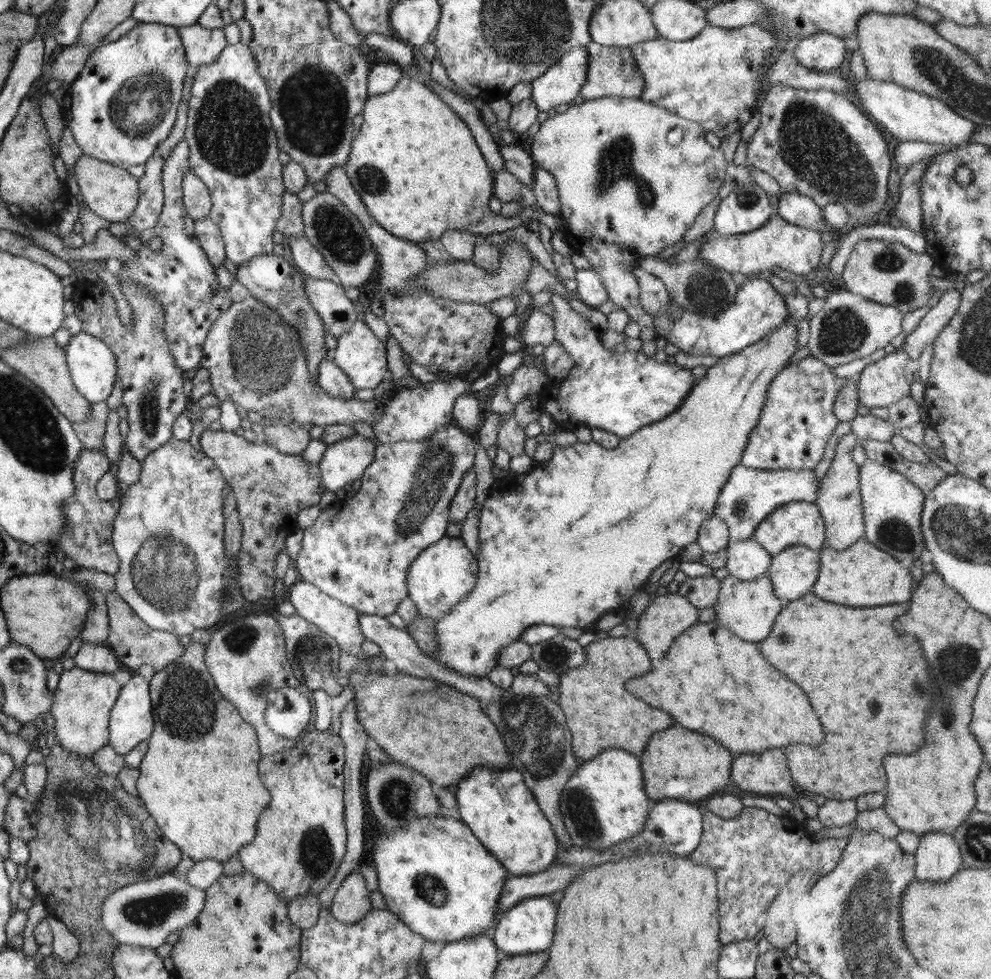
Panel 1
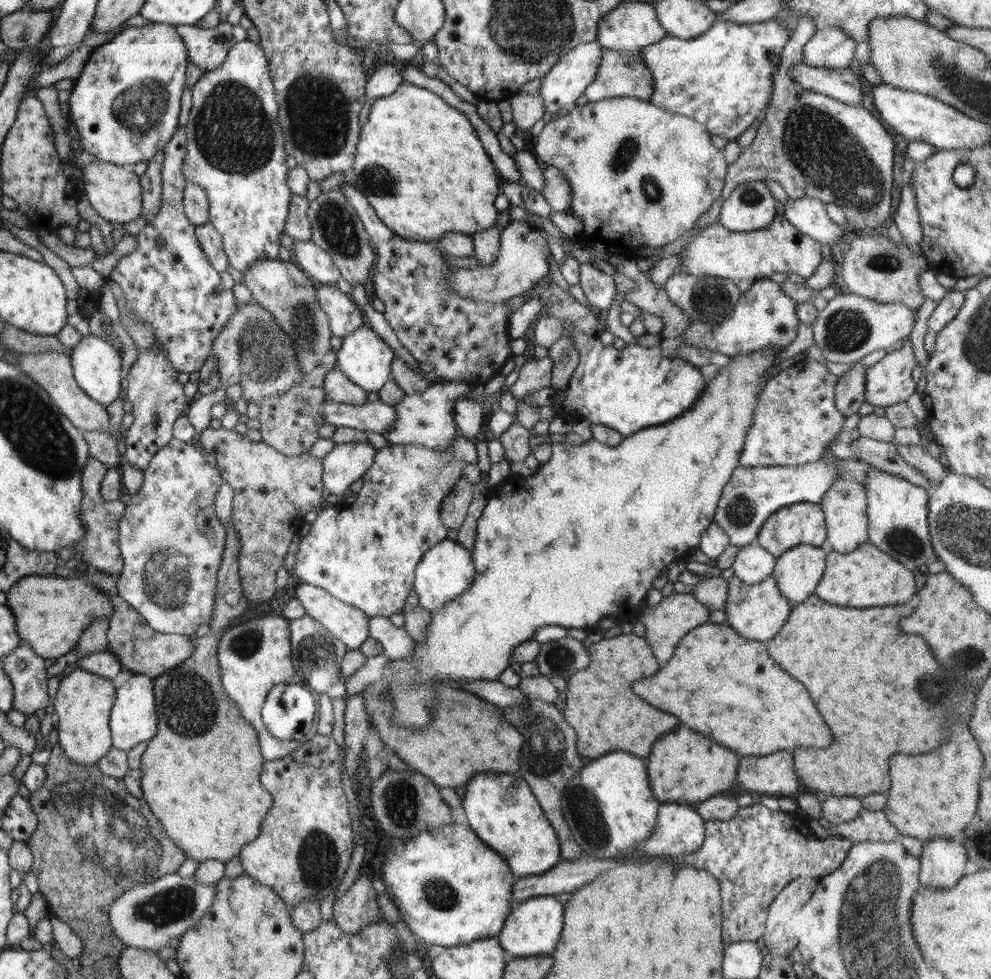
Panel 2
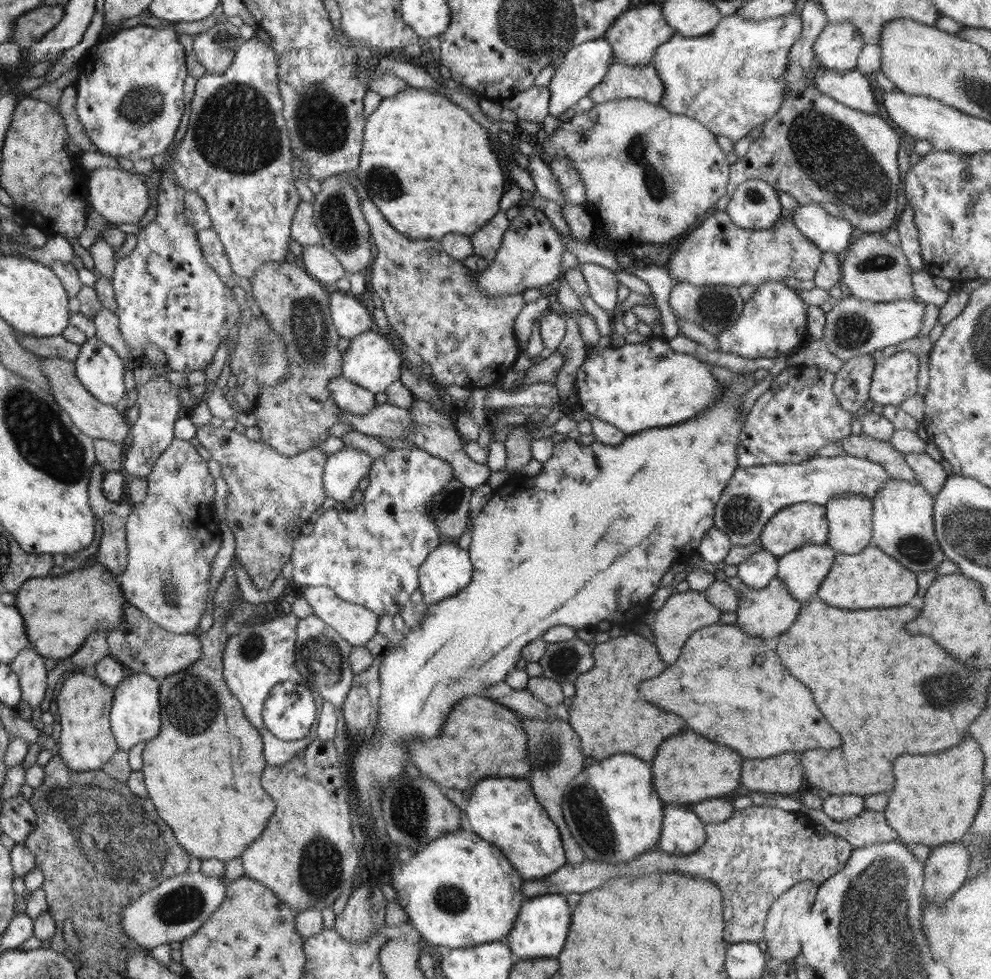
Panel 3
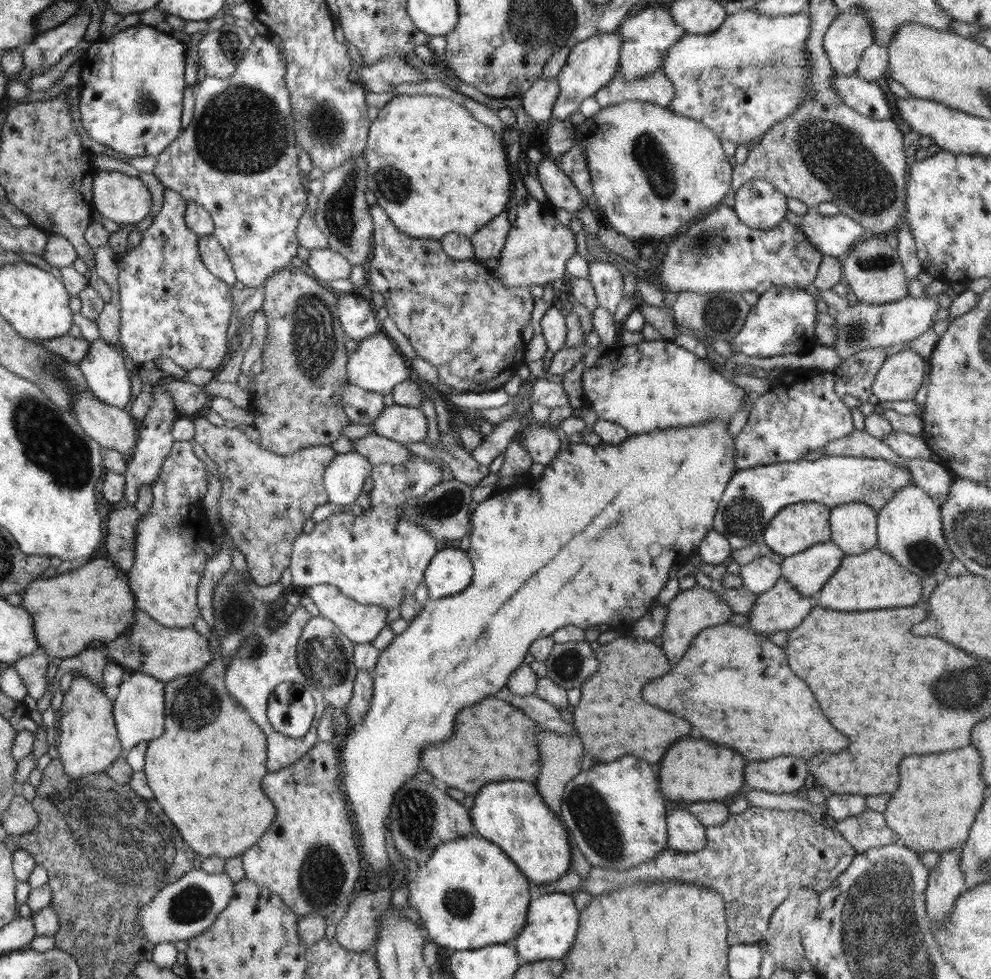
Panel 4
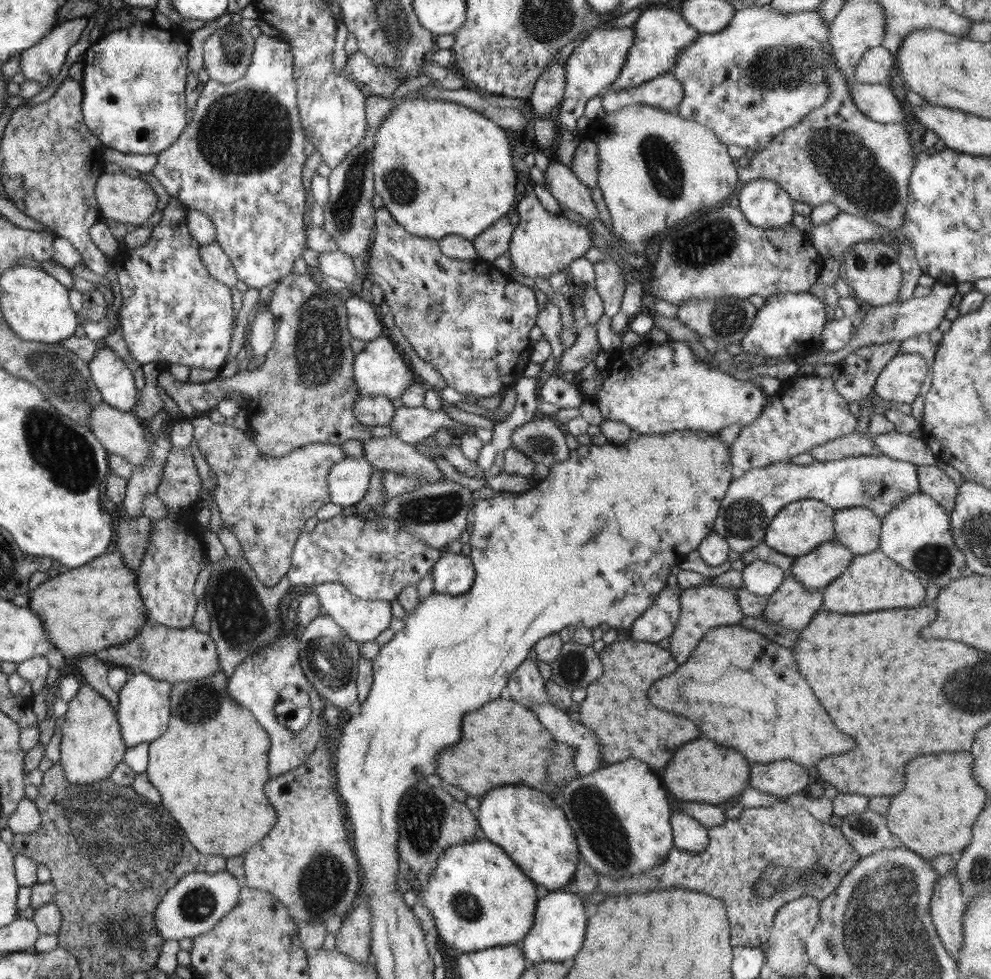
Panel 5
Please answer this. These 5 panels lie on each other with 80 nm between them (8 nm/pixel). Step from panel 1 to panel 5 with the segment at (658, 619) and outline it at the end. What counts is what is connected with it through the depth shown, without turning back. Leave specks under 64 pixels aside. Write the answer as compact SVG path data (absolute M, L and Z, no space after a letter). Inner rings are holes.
M700 584L692 588L683 589L679 594L680 618L676 623L675 629L670 637L669 651L674 656L678 664L688 660L692 651L698 646L699 640L714 627L723 627L724 625L738 625L744 617L738 604L736 589L719 587L718 584Z

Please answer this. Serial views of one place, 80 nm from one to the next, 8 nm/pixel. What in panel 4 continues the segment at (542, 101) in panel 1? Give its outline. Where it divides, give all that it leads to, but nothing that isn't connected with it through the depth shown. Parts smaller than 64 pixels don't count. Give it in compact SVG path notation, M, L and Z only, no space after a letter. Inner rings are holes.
M615 31L598 33L571 47L566 62L557 75L560 94L554 103L552 117L558 120L572 120L580 112L580 103L594 96L600 88L612 80L620 70L621 44L621 36Z

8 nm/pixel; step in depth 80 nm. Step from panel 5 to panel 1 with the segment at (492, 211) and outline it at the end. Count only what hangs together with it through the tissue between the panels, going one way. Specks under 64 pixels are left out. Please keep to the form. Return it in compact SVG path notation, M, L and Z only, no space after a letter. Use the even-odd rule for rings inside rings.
M404 75L390 92L368 95L363 118L343 169L372 219L393 236L423 243L440 239L446 230L464 230L476 236L491 235L517 228L531 217L542 222L551 234L565 230L566 223L560 216L546 214L542 209L534 210L531 206L510 216L490 211L490 200L494 196L493 172L488 168L467 124L424 83Z

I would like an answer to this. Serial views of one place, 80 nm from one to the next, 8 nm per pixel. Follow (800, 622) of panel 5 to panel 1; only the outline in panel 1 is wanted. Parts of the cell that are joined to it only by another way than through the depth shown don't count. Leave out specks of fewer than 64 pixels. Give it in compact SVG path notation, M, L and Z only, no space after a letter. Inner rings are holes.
M728 575L719 581L720 592L716 602L711 606L716 612L715 623L731 630L742 640L754 643L764 640L770 634L776 617L784 606L775 595L771 580L767 575L760 575L757 579L749 581Z

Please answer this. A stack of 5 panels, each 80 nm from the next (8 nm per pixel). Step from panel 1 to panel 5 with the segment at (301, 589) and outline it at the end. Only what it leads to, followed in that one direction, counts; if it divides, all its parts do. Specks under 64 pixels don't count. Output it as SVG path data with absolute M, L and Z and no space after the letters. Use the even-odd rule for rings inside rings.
M324 583L313 585L313 592L318 597L320 606L326 610L334 622L344 629L350 640L358 643L374 641L374 639L389 628L393 619L391 603L387 600L362 600L346 590L340 583Z

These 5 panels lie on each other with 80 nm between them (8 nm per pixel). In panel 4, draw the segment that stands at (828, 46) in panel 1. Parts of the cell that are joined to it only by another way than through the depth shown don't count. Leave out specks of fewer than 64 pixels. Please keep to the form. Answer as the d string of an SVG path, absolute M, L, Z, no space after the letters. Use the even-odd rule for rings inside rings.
M859 6L843 12L830 23L822 46L836 74L854 75L864 49L872 43L871 22Z

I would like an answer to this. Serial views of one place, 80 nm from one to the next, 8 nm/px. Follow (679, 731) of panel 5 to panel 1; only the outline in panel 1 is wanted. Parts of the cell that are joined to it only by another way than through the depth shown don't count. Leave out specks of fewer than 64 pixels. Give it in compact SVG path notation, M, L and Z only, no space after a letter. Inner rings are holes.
M633 636L608 637L592 641L584 647L586 660L578 668L560 674L558 705L566 716L566 726L572 732L574 756L587 761L604 748L622 748L636 756L644 752L650 734L668 728L674 720L646 702L624 690L624 682L650 672L654 666L644 647Z

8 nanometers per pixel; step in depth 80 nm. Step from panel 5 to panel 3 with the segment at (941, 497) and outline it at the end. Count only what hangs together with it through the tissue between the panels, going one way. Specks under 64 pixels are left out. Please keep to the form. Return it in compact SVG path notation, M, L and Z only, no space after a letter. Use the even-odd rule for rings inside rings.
M924 450L903 454L906 464L922 485L934 498L948 478L948 473L939 462L932 459Z

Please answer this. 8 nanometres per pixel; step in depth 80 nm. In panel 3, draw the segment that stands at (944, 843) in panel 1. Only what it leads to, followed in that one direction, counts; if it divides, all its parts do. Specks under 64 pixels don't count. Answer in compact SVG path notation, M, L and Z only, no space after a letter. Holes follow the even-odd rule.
M960 842L946 843L931 848L923 865L923 890L926 901L940 906L968 879L971 856Z

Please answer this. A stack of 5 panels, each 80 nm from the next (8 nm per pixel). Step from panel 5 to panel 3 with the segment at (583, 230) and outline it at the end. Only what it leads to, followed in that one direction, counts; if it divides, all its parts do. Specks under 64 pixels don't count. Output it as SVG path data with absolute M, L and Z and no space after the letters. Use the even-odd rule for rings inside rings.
M519 208L519 216L509 221L508 230L501 240L494 261L486 270L476 273L477 286L487 296L518 294L526 289L539 288L564 277L560 262L562 262L562 254L568 251L568 247L561 240L560 224L548 221L544 212L536 208Z

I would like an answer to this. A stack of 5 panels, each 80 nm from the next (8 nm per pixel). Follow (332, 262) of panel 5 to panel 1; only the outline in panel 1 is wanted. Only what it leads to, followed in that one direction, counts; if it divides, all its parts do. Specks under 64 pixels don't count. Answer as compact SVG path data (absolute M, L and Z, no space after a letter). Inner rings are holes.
M292 236L289 244L292 251L292 264L304 276L331 280L340 284L334 269L326 263L326 258L312 246L308 239L304 236Z

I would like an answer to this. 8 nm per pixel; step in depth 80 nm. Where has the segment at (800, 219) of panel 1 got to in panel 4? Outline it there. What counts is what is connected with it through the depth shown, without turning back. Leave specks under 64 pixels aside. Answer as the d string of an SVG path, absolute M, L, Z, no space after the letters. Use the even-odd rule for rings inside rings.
M813 207L804 214L800 228L820 254L836 258L848 252L862 236L870 235L862 225L844 214L822 216Z

